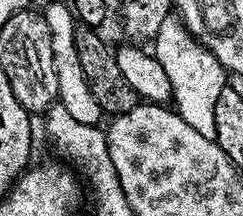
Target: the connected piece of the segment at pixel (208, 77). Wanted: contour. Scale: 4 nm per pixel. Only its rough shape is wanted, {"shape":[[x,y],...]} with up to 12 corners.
{"shape":[[179,17],[162,20],[152,52],[172,53],[171,101],[202,136],[226,71]]}

